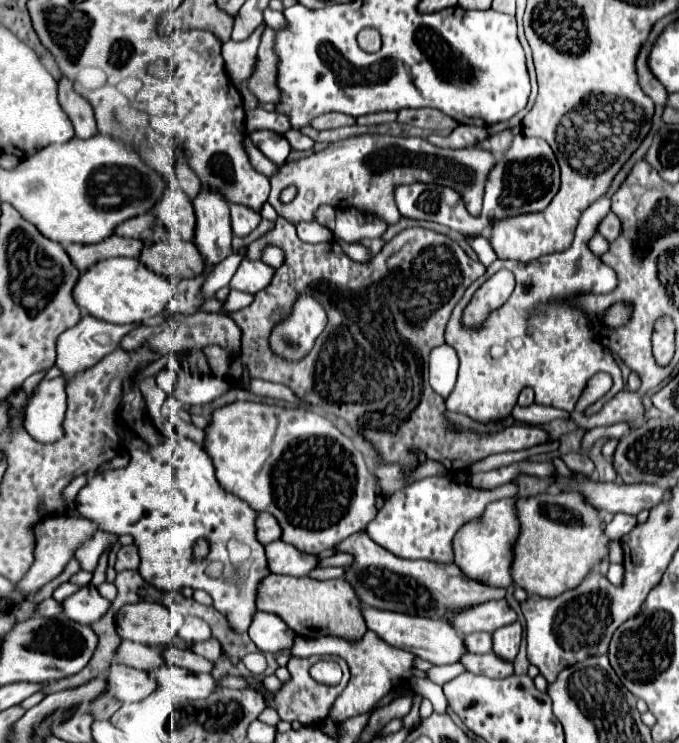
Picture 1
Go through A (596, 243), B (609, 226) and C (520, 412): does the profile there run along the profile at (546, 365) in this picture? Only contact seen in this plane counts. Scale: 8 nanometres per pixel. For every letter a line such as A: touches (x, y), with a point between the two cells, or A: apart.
A: touches (589, 247)
B: touches (600, 220)
C: touches (552, 407)

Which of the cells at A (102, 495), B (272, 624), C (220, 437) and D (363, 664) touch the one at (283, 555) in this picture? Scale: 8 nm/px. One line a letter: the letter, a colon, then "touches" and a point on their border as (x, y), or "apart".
A: touches (266, 560)
B: apart
C: touches (296, 548)
D: apart

